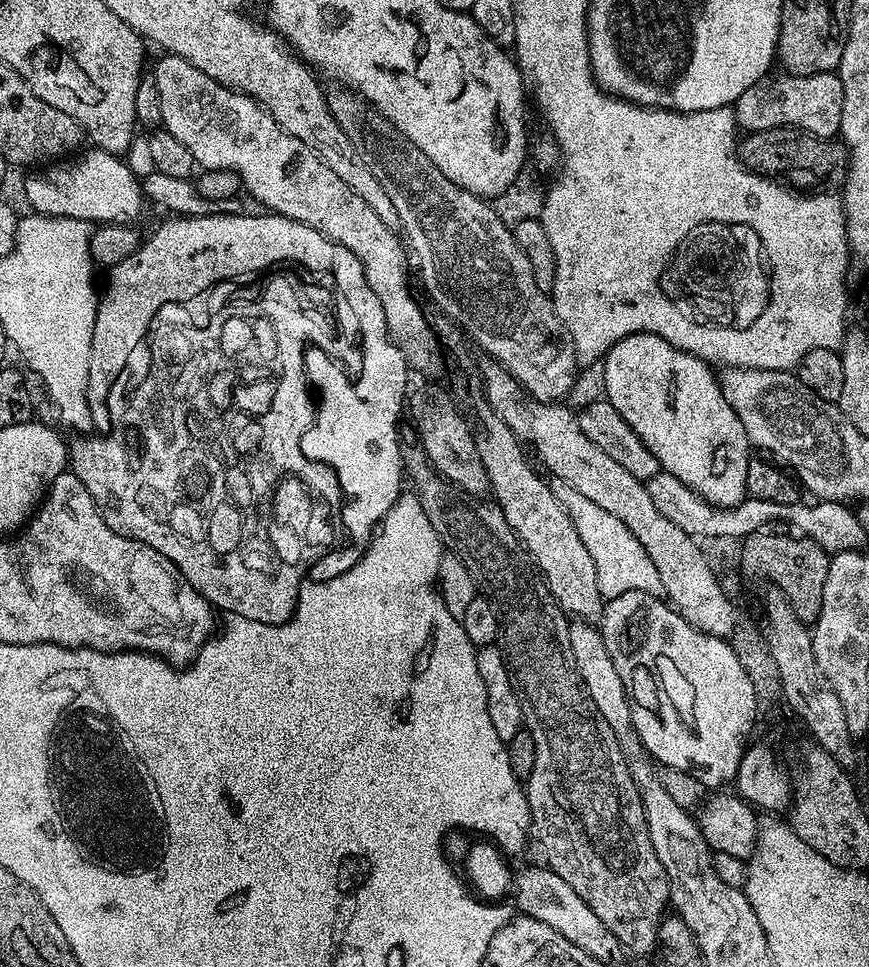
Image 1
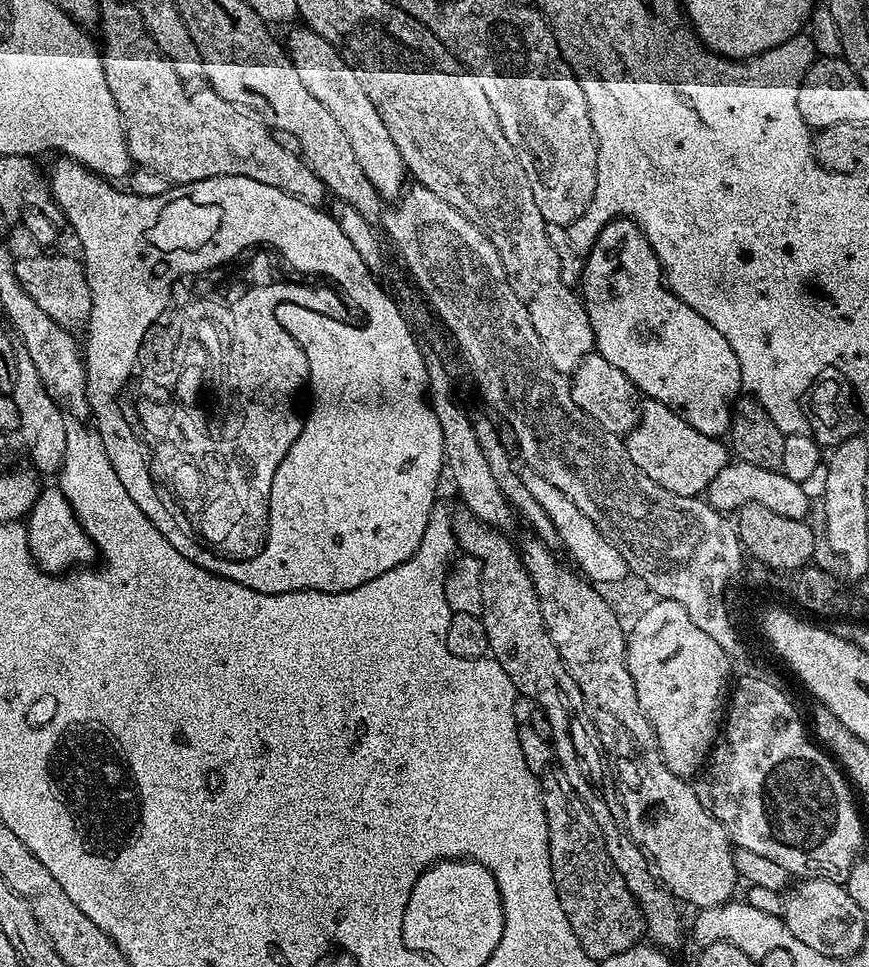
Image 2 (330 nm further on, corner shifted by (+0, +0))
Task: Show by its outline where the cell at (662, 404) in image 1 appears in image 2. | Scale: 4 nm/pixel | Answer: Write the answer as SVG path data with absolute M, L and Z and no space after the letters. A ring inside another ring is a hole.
M627 218L611 220L598 234L596 245L586 253L583 261L583 288L582 303L599 356L606 358L610 366L622 370L637 393L662 402L694 430L707 436L723 437L732 421L732 406L742 392L738 358L722 334L694 314L666 287L650 242L635 222Z

